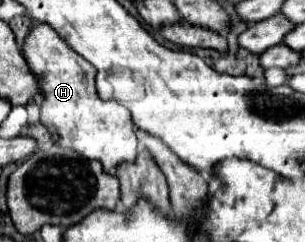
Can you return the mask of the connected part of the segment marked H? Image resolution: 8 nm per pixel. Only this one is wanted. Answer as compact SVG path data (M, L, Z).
M36 24L26 38L24 54L40 86L40 124L48 128L52 140L88 160L98 160L104 172L114 172L124 162L136 160L136 134L130 110L114 100L102 100L94 88L94 68L82 60L50 28Z

